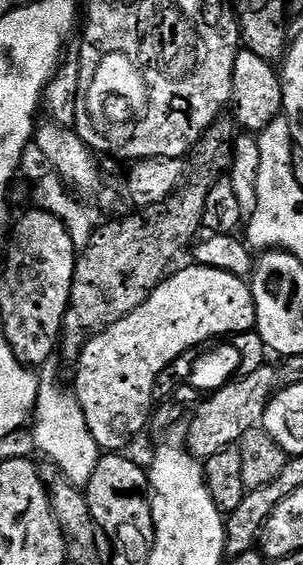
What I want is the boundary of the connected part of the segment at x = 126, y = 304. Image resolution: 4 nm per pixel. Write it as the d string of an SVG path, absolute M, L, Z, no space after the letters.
M227 114L220 116L207 127L207 133L193 149L199 177L191 185L188 183L180 187L175 195L154 210L135 214L139 216L127 216L123 221L115 220L104 228L99 226L94 229L87 247L78 253L75 262L71 297L63 319L61 337L61 354L63 352L65 359L78 361L91 337L133 314L133 310L137 310L137 306L149 298L151 291L167 279L172 267L170 264L178 258L179 251L200 235L199 227L207 216L207 191L215 185L216 178L222 177L230 169L236 135L235 120Z

